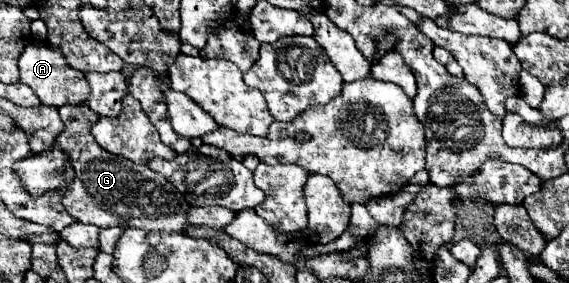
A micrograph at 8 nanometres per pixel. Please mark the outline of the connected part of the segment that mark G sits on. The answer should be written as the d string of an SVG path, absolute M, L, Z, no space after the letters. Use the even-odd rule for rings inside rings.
M63 104L59 108L59 116L65 124L65 130L57 136L55 144L63 148L75 168L75 180L69 192L65 192L63 204L75 220L95 224L99 228L121 224L123 228L129 226L145 232L187 232L191 226L187 214L189 204L183 194L147 164L139 166L123 156L107 154L89 132L93 120L97 120L97 114L93 114L87 104Z

